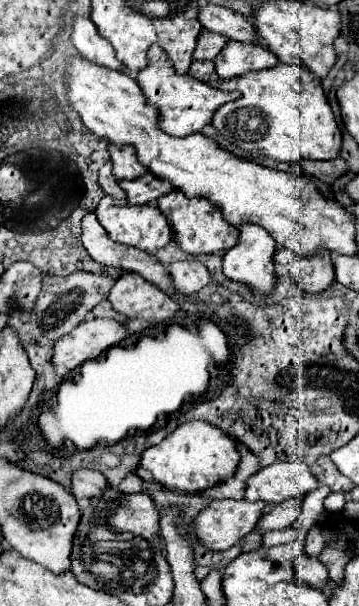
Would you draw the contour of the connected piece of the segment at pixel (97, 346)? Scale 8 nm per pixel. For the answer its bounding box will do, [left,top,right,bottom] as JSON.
[51,318,125,370]

